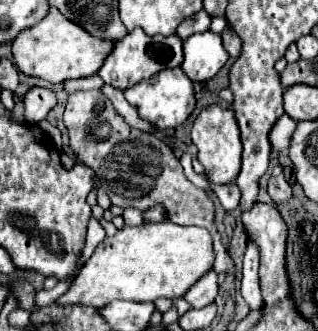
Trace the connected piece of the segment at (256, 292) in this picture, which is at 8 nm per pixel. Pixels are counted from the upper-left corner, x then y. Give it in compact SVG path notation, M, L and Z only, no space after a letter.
M247 241L247 251L243 259L243 277L241 277L241 295L251 309L263 307L261 285L259 285L259 245L255 241Z

